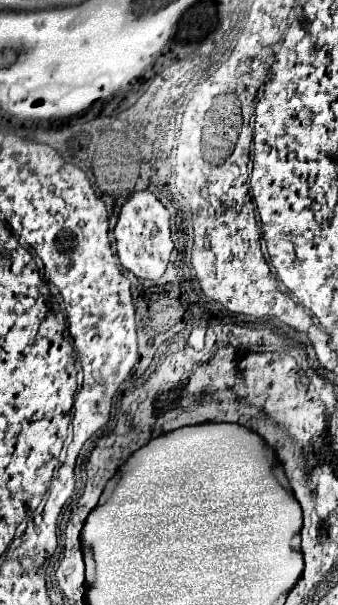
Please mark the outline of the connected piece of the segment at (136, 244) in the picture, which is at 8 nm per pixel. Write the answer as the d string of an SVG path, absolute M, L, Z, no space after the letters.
M149 190L133 192L123 204L119 222L115 226L115 238L119 260L129 272L145 280L159 280L163 276L173 250L169 234L169 212Z

